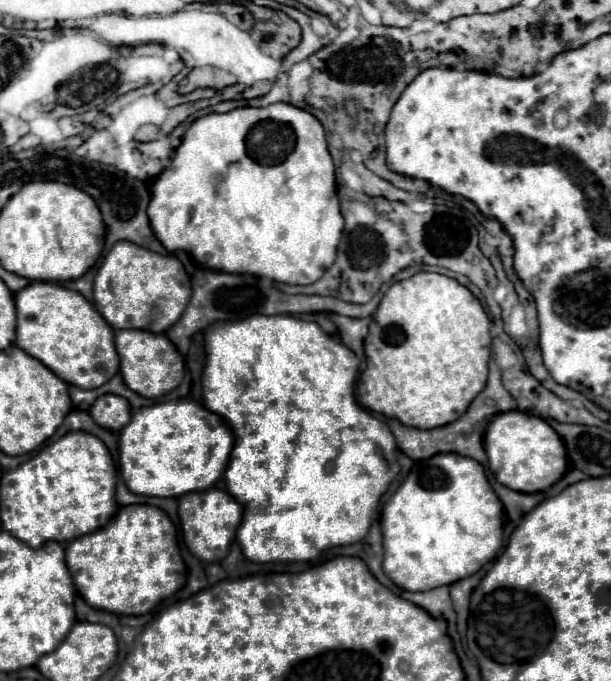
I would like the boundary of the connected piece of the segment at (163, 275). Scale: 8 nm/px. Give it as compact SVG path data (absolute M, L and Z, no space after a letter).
M132 241L116 243L94 279L94 307L114 329L164 333L178 321L190 295L190 277L178 257L148 251Z

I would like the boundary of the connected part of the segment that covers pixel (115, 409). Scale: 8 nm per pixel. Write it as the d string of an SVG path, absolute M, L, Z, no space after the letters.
M102 395L90 407L92 419L110 431L120 431L130 419L130 403L120 395Z

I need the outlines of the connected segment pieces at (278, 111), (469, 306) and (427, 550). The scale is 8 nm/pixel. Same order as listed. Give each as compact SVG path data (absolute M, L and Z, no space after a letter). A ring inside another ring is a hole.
M274 103L268 107L240 107L230 113L212 113L196 119L190 129L186 131L182 145L176 149L172 165L164 169L158 179L154 181L152 189L152 201L148 205L148 217L150 225L156 233L156 237L162 241L162 245L168 251L188 251L198 263L226 273L248 273L248 275L260 275L274 279L278 283L290 283L290 285L310 285L322 277L322 273L334 263L337 247L344 227L344 219L340 215L340 202L337 195L335 179L335 166L332 157L328 153L326 145L326 133L320 125L320 121L310 115L308 111L302 111L290 103Z
M420 271L404 281L398 281L390 287L390 291L382 297L376 313L374 313L374 321L376 325L372 325L368 339L364 341L366 368L360 375L360 385L357 385L357 398L366 409L372 409L376 413L382 413L386 417L394 417L398 421L402 421L408 427L416 427L416 429L434 429L446 423L456 421L460 415L464 415L464 411L468 409L468 405L472 403L472 399L484 389L486 379L488 379L488 357L490 357L490 319L484 313L482 303L464 287L460 285L456 279L450 279L446 275L440 273L428 273L428 271Z
M438 453L426 461L418 461L412 469L416 471L410 471L406 481L382 509L384 573L406 591L430 591L474 575L482 565L496 557L502 547L504 507L492 491L482 465L470 457L462 457L458 453Z

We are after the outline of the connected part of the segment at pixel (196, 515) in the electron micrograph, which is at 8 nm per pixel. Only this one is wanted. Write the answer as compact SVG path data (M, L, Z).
M216 487L194 491L192 495L182 495L178 499L178 515L182 521L184 531L184 543L188 549L206 563L222 561L228 555L228 549L236 537L236 529L240 525L244 507L228 493Z

